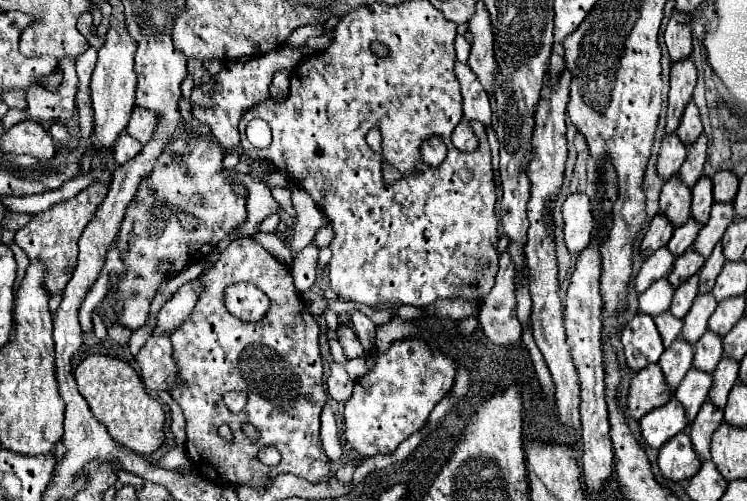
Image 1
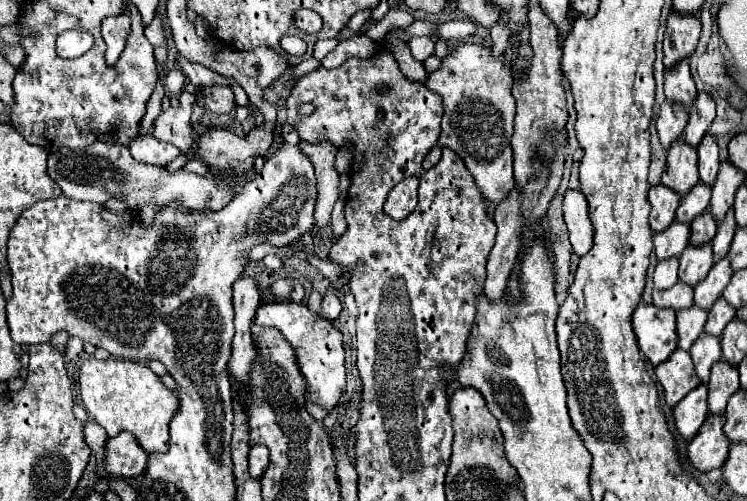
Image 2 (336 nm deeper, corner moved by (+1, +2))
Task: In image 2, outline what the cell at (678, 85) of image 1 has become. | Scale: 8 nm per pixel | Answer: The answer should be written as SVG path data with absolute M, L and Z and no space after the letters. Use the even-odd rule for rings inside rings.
M675 9L669 11L667 29L663 39L663 53L665 53L665 67L673 67L683 57L689 57L699 41L701 21L691 13L677 13Z

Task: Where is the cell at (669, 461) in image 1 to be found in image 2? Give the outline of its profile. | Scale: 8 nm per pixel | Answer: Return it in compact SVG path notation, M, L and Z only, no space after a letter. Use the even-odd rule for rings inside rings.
M709 413L699 433L689 443L689 459L699 471L711 471L721 467L725 457L729 455L731 441L723 433L725 415Z

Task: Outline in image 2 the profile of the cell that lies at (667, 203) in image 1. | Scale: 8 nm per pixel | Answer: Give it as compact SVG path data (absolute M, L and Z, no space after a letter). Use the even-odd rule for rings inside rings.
M679 137L669 147L663 185L671 187L679 195L685 195L693 185L697 185L697 181L699 181L697 149L685 145L685 141Z

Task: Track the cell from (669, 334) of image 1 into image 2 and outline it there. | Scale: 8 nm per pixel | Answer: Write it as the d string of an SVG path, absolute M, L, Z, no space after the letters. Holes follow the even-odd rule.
M677 281L671 289L665 289L665 291L655 289L653 291L653 305L671 307L675 311L685 309L685 307L693 305L693 287L683 281Z

